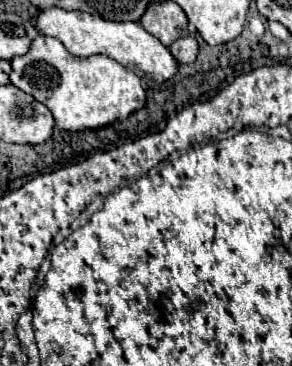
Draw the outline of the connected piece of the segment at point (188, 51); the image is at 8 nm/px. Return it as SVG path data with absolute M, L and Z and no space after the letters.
M191 35L181 37L169 47L169 51L179 63L193 63L197 59L197 41Z

